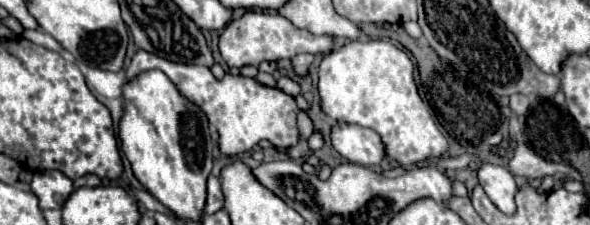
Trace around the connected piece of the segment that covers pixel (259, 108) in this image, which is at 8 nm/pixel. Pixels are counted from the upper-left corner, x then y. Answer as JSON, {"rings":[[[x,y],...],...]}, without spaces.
{"rings":[[[137,51],[129,69],[125,71],[125,79],[131,81],[139,73],[151,69],[161,69],[171,79],[171,83],[179,89],[179,93],[207,115],[209,123],[219,131],[219,149],[227,157],[251,151],[261,139],[267,139],[281,149],[295,147],[301,139],[297,127],[299,107],[291,95],[287,95],[277,87],[267,87],[257,83],[255,79],[243,75],[231,75],[231,73],[225,73],[223,79],[217,79],[209,71],[209,67],[173,63],[147,51]]]}

